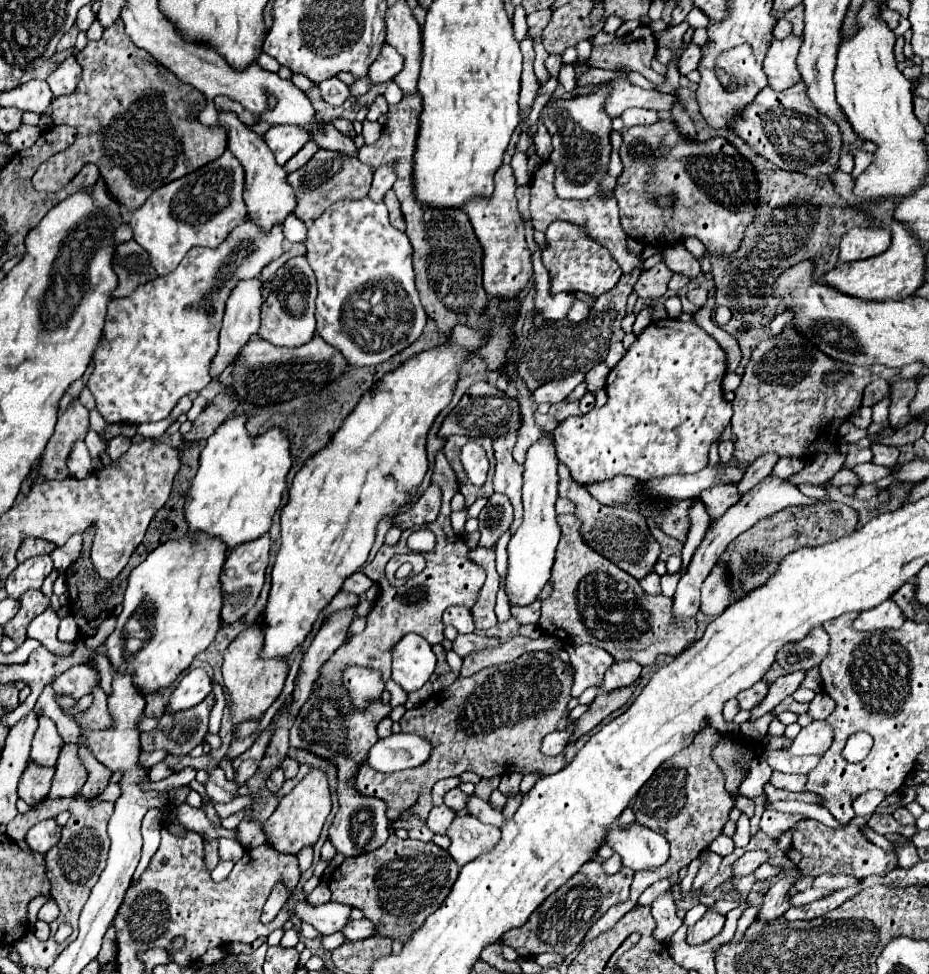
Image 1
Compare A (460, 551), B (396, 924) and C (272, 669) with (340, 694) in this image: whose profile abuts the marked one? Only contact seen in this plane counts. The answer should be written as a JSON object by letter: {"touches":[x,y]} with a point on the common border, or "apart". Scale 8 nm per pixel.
{"A":{"touches":[327,682]},"B":{"touches":[373,849]},"C":"apart"}

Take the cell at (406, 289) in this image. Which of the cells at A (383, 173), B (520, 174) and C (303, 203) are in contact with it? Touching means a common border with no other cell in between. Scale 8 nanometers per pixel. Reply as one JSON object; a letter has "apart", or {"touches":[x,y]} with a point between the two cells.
{"A":{"touches":[374,200]},"B":"apart","C":{"touches":[337,201]}}

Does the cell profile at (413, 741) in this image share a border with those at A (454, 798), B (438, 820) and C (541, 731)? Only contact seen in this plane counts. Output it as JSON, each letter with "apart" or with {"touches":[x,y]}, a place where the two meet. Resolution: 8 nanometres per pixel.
{"A":"apart","B":"apart","C":{"touches":[408,768]}}

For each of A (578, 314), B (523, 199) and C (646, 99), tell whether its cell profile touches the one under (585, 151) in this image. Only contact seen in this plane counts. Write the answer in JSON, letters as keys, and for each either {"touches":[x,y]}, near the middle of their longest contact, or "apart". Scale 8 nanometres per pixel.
{"A":"apart","B":"apart","C":{"touches":[604,102]}}

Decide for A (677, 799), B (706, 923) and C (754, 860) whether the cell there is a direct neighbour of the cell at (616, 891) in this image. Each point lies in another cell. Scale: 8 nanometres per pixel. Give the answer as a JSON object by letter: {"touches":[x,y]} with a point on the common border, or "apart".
{"A":{"touches":[610,908]},"B":"apart","C":"apart"}

